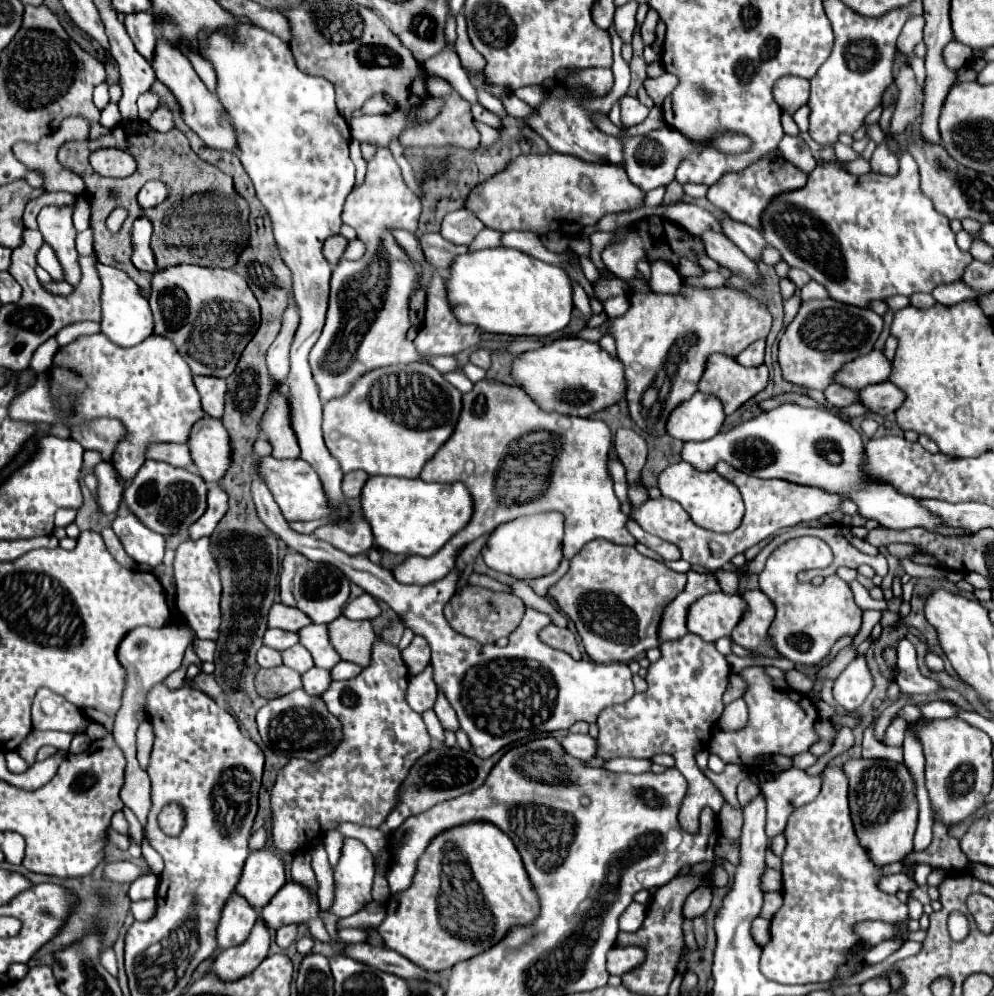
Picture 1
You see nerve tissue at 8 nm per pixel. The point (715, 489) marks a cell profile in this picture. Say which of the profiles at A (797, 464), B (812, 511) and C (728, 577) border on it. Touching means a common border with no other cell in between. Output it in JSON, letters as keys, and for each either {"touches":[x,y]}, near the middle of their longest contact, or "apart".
{"A":{"touches":[696,468]},"B":{"touches":[705,527]},"C":"apart"}

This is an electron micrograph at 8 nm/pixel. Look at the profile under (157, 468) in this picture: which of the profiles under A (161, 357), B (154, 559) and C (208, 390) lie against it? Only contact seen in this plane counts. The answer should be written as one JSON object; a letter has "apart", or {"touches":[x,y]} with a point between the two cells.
{"A":{"touches":[136,472]},"B":{"touches":[144,524]},"C":"apart"}

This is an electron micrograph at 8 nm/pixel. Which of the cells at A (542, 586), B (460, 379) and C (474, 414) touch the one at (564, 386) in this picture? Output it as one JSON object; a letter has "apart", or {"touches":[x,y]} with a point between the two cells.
{"A":"apart","B":"apart","C":{"touches":[543,409]}}

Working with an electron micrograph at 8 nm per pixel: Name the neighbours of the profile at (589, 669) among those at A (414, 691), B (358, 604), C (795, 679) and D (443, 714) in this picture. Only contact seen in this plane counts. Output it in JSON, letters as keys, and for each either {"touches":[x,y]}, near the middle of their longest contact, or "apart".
{"A":{"touches":[433,673]},"B":{"touches":[371,594]},"C":"apart","D":{"touches":[450,704]}}

